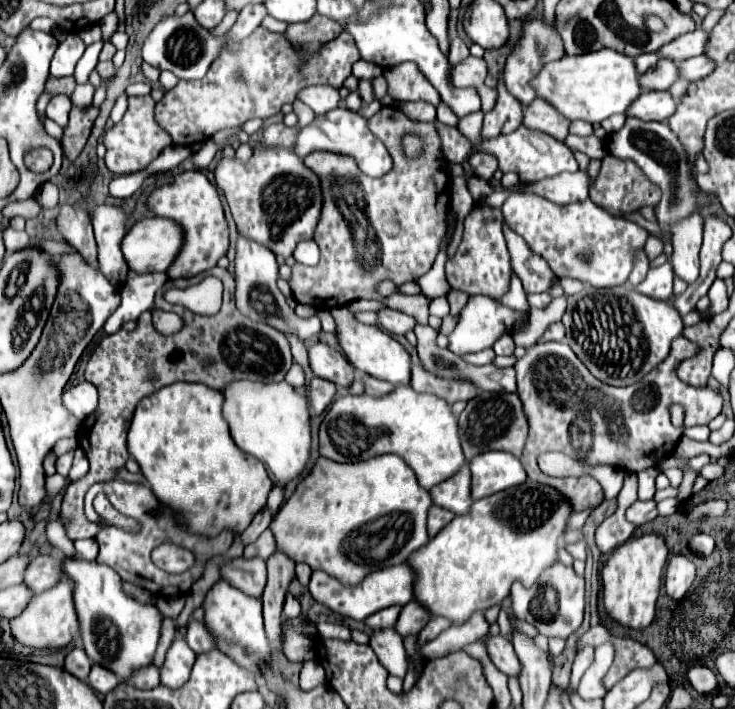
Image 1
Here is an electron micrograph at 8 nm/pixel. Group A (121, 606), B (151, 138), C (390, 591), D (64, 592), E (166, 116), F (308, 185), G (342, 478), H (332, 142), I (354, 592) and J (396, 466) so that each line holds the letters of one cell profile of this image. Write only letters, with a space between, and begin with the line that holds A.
A
B
C I
D
E
F
G J
H

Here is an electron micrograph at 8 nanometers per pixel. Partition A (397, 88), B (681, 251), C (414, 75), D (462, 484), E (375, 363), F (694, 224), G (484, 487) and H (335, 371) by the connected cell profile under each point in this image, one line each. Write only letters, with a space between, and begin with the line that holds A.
A C
B F
D
E
G
H

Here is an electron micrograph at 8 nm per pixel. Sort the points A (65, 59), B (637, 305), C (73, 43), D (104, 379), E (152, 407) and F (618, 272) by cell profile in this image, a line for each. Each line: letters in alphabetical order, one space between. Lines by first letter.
A C
B
D
E
F

